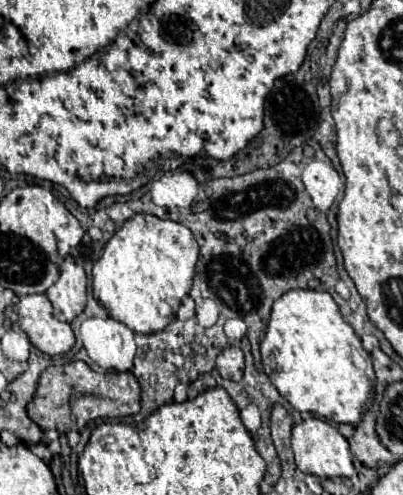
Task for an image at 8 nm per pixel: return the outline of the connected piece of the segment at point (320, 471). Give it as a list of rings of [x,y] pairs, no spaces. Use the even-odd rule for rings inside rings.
[[[312,417],[306,419],[298,425],[294,425],[291,432],[291,447],[294,451],[294,459],[296,465],[302,473],[310,473],[316,477],[324,477],[324,479],[334,479],[334,477],[352,477],[357,471],[352,465],[352,453],[348,441],[338,433],[338,427],[334,427],[332,423]]]

